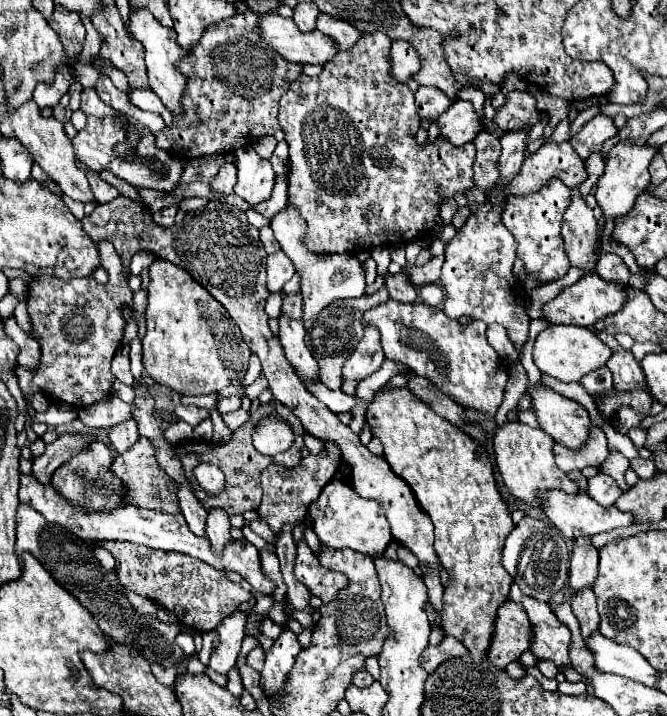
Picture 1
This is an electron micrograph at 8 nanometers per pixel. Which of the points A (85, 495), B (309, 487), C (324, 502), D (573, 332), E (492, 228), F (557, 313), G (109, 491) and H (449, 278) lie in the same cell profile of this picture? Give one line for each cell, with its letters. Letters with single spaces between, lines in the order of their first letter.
A G
B
C
D
E H
F

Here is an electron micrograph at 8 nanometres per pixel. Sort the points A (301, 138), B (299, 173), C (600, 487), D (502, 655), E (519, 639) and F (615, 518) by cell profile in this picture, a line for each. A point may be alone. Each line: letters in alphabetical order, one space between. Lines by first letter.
A B
C
D E
F

